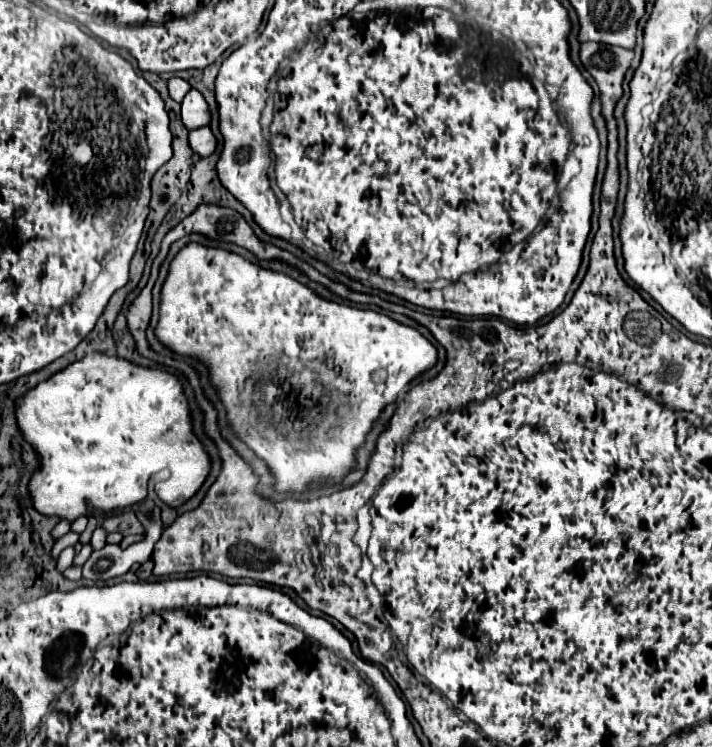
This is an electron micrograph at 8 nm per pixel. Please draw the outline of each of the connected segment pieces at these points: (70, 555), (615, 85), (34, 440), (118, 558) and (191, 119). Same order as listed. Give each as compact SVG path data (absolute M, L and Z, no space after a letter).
M66 547L66 549L60 553L58 561L56 561L56 565L58 565L58 571L62 573L64 569L68 569L68 567L72 565L72 559L74 559L74 547Z
M582 43L580 47L580 61L598 83L600 99L604 105L602 111L608 125L616 125L614 107L624 93L622 81L632 63L632 57L632 51L602 43Z
M92 351L86 357L70 363L66 369L54 373L54 377L48 377L46 381L38 383L36 389L30 389L30 393L26 393L26 397L22 397L22 401L18 401L16 417L18 417L18 427L22 429L22 435L26 437L26 441L30 441L30 445L34 445L34 451L38 453L38 457L42 457L42 469L38 469L38 473L30 479L30 499L34 501L34 509L38 509L40 513L46 513L46 517L58 517L58 519L66 519L70 523L74 523L82 515L98 517L100 511L110 513L110 511L126 509L134 503L140 503L146 497L148 489L154 489L156 495L162 499L162 503L176 509L196 495L196 491L202 487L202 483L206 481L206 477L210 473L212 461L210 461L210 455L206 453L204 445L200 443L200 439L194 435L190 405L186 401L184 385L180 383L180 379L166 371L148 371L146 367L140 367L140 365L136 365L128 359L122 359L114 353Z
M144 539L142 543L134 543L128 549L120 549L120 545L106 545L100 551L94 551L82 567L82 577L96 583L108 581L112 577L120 577L128 573L134 565L142 565L150 559L154 543Z
M190 89L182 101L182 111L180 111L180 117L182 117L182 123L188 131L192 129L198 129L198 127L204 127L210 123L210 111L208 111L208 105L204 101L204 97L196 91L196 89Z

